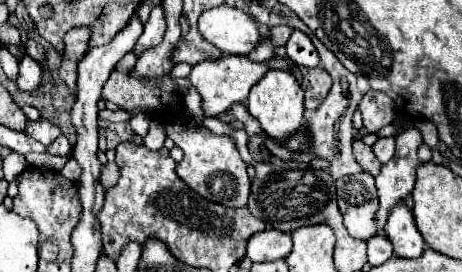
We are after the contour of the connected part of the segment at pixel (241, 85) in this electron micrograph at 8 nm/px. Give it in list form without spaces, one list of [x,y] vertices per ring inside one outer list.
[[[224,55],[220,57],[218,61],[204,61],[204,63],[198,63],[192,67],[192,73],[188,75],[190,83],[194,85],[194,89],[200,93],[202,97],[202,111],[206,117],[218,117],[222,113],[228,111],[228,107],[232,103],[244,103],[248,99],[248,93],[250,89],[256,85],[256,81],[262,79],[262,75],[270,69],[288,69],[292,75],[298,73],[298,65],[290,61],[290,57],[272,57],[270,61],[262,61],[262,63],[256,63],[248,57],[230,57],[230,55]]]

